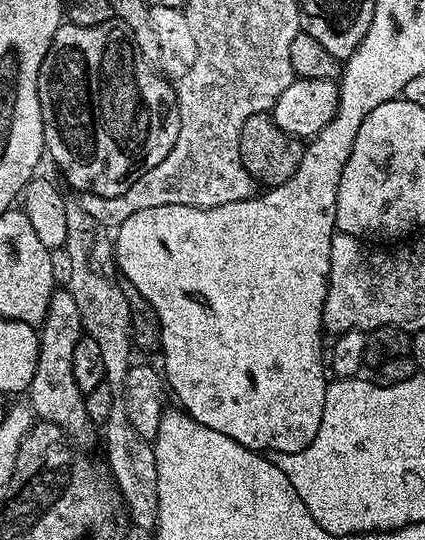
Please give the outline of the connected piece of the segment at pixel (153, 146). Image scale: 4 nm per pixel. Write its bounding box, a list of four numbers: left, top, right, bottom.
[38,22,180,196]

